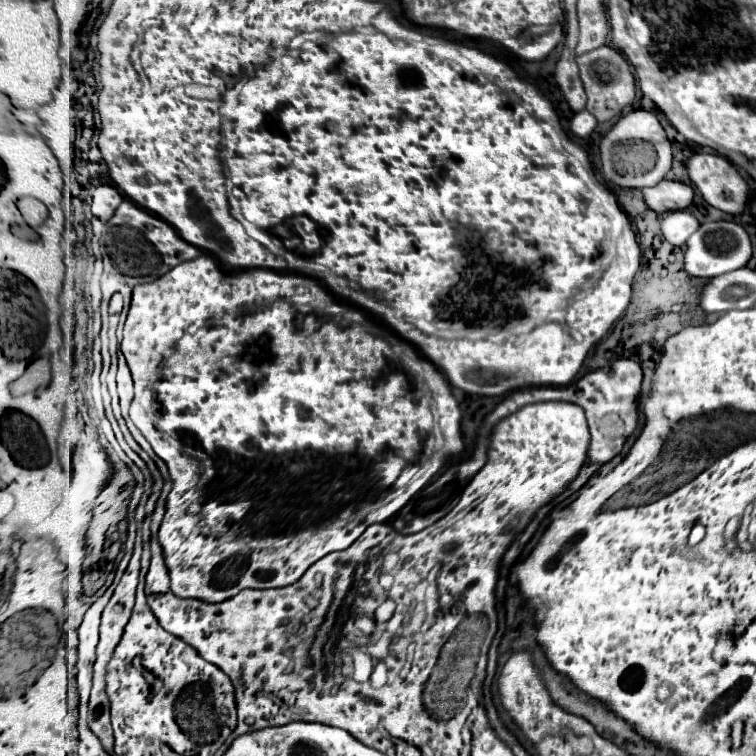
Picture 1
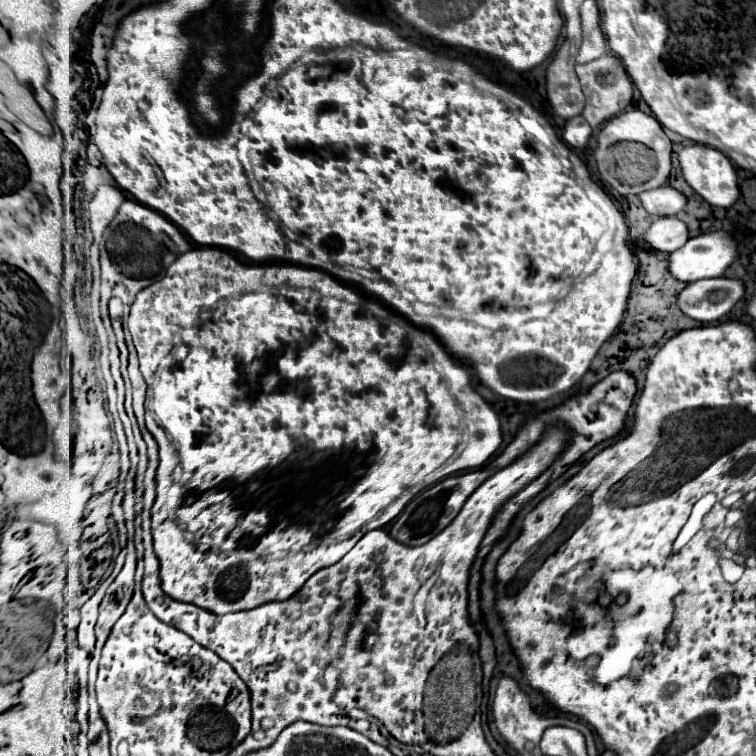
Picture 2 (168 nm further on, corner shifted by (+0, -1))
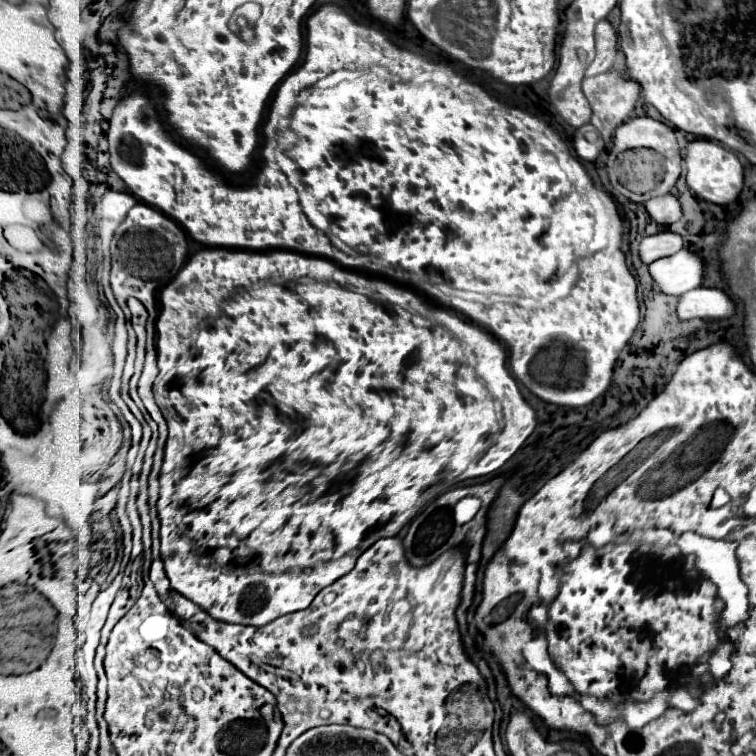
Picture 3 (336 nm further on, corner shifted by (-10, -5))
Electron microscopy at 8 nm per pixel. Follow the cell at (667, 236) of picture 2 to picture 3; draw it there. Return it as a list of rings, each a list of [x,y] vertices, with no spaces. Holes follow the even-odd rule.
[[[662,231],[650,237],[644,237],[640,243],[640,257],[644,263],[652,263],[656,259],[668,257],[678,253],[684,247],[684,239],[682,235],[674,233],[674,231]]]

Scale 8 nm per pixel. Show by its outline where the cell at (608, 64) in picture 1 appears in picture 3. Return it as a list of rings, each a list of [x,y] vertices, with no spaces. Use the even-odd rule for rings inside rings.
[[[606,71],[582,81],[582,91],[592,107],[592,125],[600,131],[602,139],[610,143],[618,125],[630,119],[640,97],[640,85],[624,79],[620,71]]]

